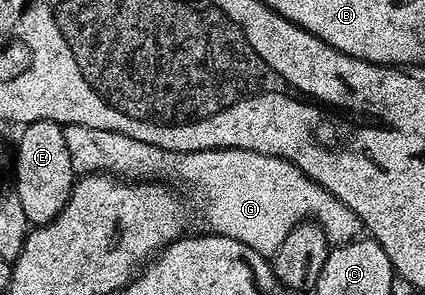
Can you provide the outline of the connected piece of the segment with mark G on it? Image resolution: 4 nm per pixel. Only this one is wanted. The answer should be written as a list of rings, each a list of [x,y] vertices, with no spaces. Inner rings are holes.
[[[86,126],[64,127],[67,140],[67,152],[71,152],[71,164],[74,175],[107,174],[118,180],[160,180],[165,182],[182,182],[187,189],[193,190],[189,198],[201,217],[206,231],[211,234],[222,234],[228,238],[247,244],[255,252],[272,256],[287,240],[287,232],[300,226],[306,220],[315,219],[316,225],[325,232],[325,238],[331,244],[352,242],[362,233],[363,227],[359,216],[347,208],[339,199],[324,190],[315,180],[311,180],[297,167],[287,160],[267,156],[250,150],[196,150],[186,154],[177,154],[173,150],[155,148],[151,144],[143,144],[143,140],[135,140],[131,136],[123,136],[119,132],[92,130]]]

